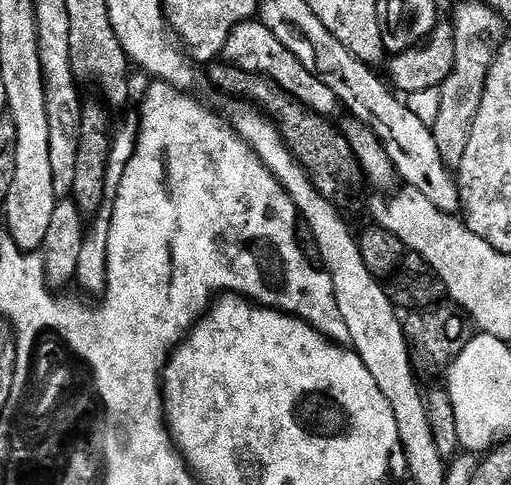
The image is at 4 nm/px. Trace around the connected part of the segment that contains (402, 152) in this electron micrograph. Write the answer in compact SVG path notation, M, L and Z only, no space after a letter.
M370 65L362 72L355 70L355 78L347 78L347 82L351 82L351 94L347 94L347 100L342 105L345 107L347 103L355 102L355 106L358 106L355 113L358 121L366 122L372 132L383 141L383 147L387 149L387 155L395 166L396 175L406 185L426 191L435 174L444 173L445 170L434 142L432 127L417 120L417 116L413 116L413 112L409 112L402 101L395 102L396 95L389 89L388 83L380 78L374 74Z

